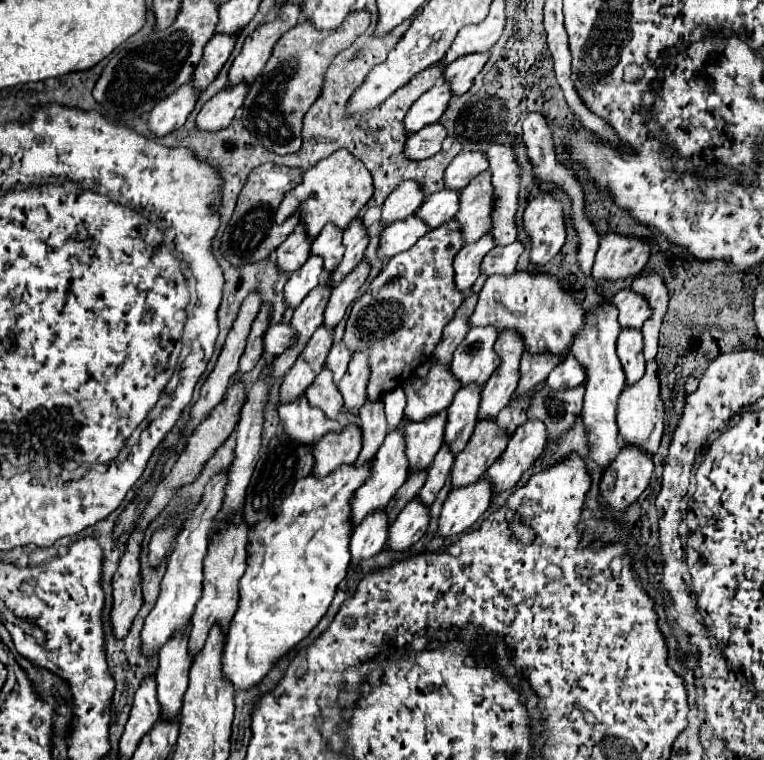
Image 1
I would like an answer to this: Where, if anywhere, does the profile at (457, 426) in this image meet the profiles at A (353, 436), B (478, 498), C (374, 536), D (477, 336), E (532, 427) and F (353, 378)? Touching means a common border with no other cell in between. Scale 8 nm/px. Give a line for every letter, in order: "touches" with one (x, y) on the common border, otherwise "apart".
A: apart
B: apart
C: apart
D: touches (472, 384)
E: apart
F: apart

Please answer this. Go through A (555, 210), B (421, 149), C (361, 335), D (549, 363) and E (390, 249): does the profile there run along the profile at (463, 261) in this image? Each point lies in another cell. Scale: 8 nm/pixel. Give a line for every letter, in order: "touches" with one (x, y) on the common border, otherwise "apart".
A: apart
B: apart
C: touches (453, 272)
D: apart
E: apart

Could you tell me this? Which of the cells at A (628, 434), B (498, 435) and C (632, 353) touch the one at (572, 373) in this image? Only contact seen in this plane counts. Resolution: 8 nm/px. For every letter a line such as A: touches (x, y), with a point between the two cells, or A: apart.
A: apart
B: apart
C: apart

